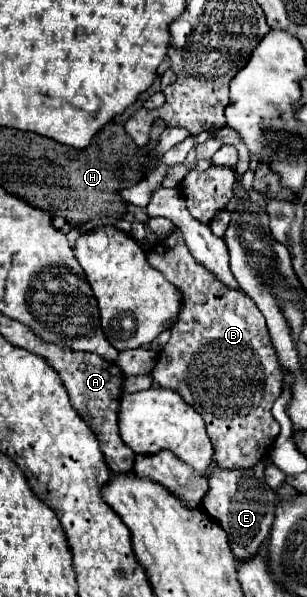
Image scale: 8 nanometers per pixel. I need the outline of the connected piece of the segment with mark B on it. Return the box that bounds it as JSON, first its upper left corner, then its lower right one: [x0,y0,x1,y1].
[148,230,282,468]

